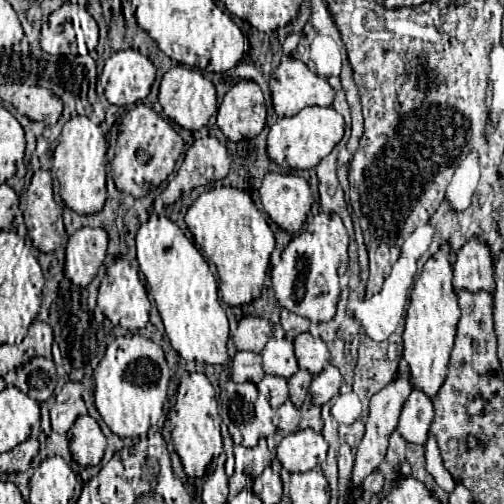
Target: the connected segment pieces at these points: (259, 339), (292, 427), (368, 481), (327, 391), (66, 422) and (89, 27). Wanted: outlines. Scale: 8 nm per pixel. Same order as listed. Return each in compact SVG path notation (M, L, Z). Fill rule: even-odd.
M247 316L239 320L239 326L233 334L233 344L237 350L251 350L251 352L261 352L265 342L269 340L271 326L265 318L257 316Z
M285 402L285 404L281 404L279 408L277 408L277 412L275 412L275 426L279 428L279 430L283 430L285 434L291 434L291 432L295 432L297 428L299 428L300 423L300 412L293 406L293 402Z
M377 470L371 472L371 474L363 480L363 490L365 490L365 492L377 494L377 492L381 492L381 488L383 488L383 476L381 476Z
M327 364L325 370L321 374L317 374L311 382L311 388L309 388L309 394L311 394L311 400L317 404L317 406L323 406L325 402L329 402L337 392L339 392L339 386L341 386L343 378L341 378L341 372Z
M69 381L57 394L57 400L51 408L51 426L57 434L65 434L79 416L87 414L87 406L82 397L83 391L82 384Z
M84 8L83 13L81 14L83 14L81 27L86 37L86 45L88 50L92 51L98 45L99 29L98 29L96 21L88 12L87 8ZM84 11L86 12L86 16L84 15L85 14Z

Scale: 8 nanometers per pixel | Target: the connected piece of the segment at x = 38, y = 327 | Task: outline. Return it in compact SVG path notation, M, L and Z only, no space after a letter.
M33 320L31 326L29 326L29 332L23 340L27 354L51 358L51 342L53 342L53 330L45 322Z

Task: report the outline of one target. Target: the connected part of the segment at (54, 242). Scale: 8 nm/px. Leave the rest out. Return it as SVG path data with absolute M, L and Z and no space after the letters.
M37 170L33 174L31 184L20 196L20 208L28 235L37 250L53 252L63 244L66 231L62 209L53 200L49 170Z

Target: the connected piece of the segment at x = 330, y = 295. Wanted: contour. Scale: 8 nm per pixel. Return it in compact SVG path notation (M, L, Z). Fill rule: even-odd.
M321 212L313 216L313 220L287 244L281 262L271 270L271 286L279 304L311 322L329 322L337 310L339 294L348 285L347 244L349 236L337 214Z

